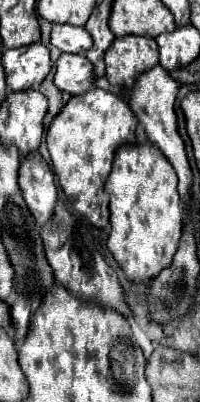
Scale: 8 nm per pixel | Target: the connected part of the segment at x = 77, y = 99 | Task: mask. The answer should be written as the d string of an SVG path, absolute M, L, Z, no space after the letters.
M94 88L86 94L72 96L48 128L48 152L64 196L70 206L88 218L96 228L108 228L110 224L108 194L104 184L110 176L116 150L124 144L136 142L136 126L138 120L120 94Z

